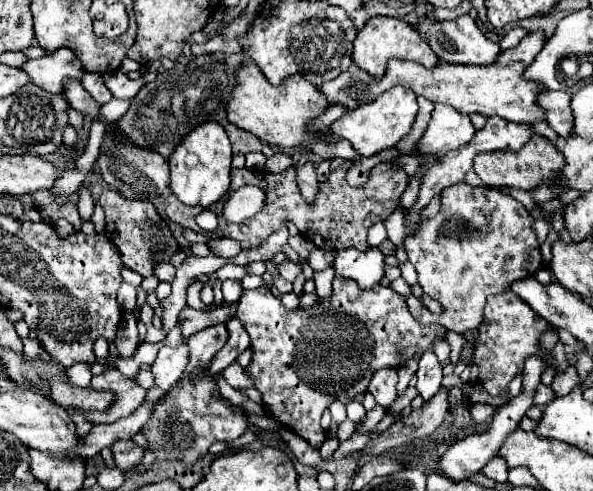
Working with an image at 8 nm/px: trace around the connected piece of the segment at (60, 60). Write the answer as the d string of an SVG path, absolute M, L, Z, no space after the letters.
M59 48L43 58L27 60L21 68L31 76L33 84L51 94L61 94L65 80L81 80L85 74L77 52L71 48Z

